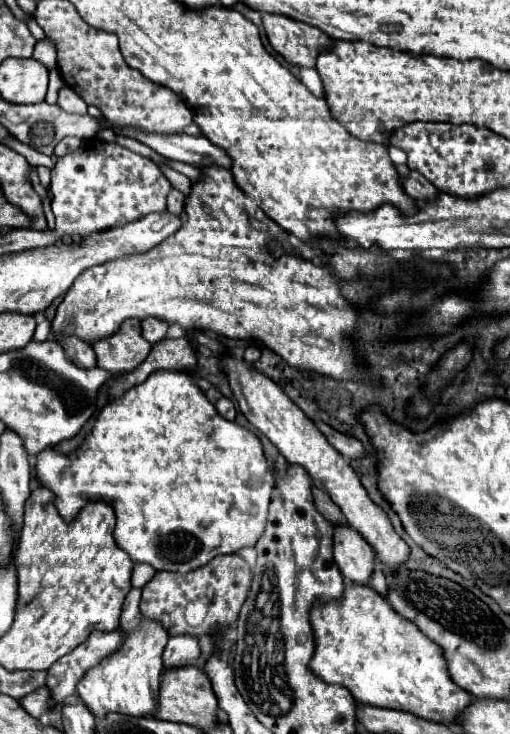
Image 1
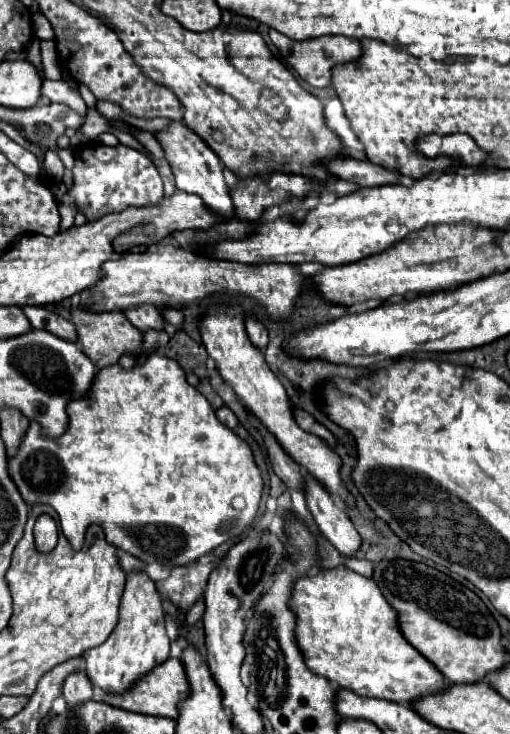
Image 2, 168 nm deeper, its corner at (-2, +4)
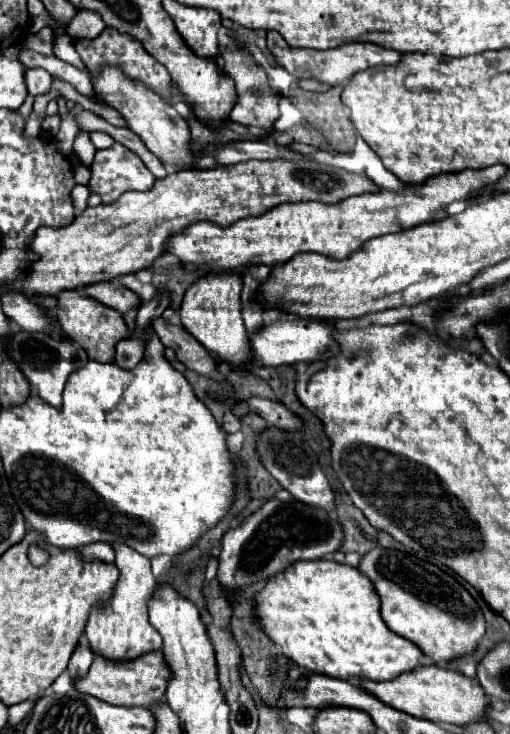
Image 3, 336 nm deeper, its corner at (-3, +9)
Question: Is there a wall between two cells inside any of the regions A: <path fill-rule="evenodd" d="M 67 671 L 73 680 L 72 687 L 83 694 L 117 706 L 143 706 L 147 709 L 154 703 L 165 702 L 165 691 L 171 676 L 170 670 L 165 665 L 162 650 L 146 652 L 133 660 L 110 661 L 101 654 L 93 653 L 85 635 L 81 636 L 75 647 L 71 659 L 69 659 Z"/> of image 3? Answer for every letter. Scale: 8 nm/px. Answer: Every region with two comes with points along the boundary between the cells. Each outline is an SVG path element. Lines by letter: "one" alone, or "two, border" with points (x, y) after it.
A: two, border (95, 653), (86, 673), (73, 681)

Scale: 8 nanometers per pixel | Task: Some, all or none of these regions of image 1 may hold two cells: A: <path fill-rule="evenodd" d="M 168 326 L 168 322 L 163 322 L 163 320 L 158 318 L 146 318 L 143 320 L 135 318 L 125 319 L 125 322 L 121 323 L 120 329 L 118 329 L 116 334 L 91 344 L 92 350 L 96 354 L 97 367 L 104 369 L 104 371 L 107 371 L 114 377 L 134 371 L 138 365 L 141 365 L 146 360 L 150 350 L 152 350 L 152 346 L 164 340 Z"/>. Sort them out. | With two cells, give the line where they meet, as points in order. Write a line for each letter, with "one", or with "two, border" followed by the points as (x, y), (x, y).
A: two, border (141, 320), (141, 334), (153, 345)

